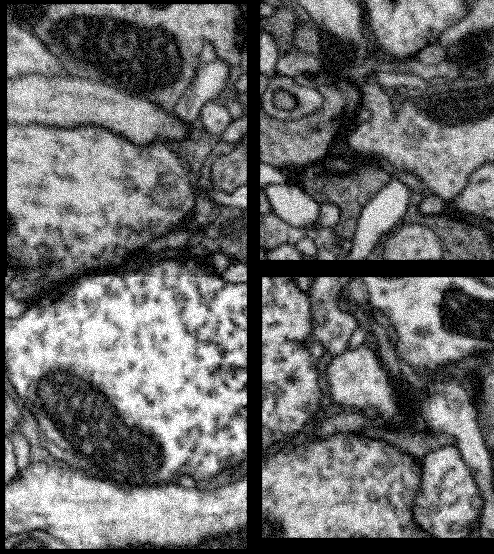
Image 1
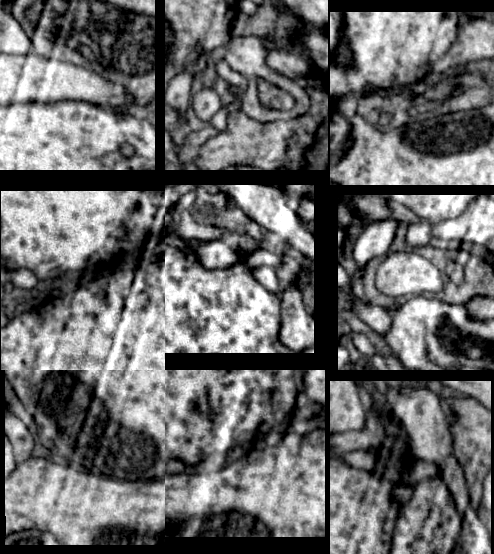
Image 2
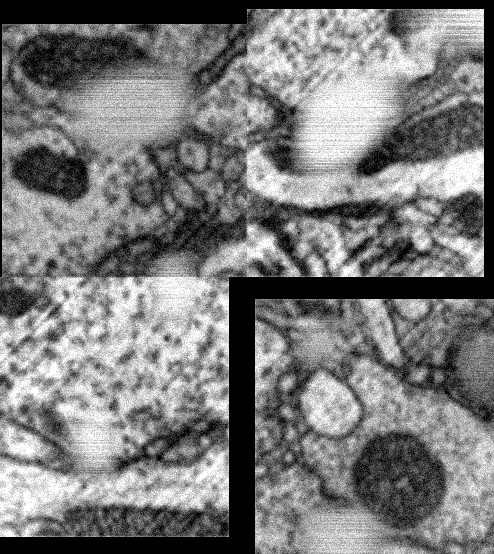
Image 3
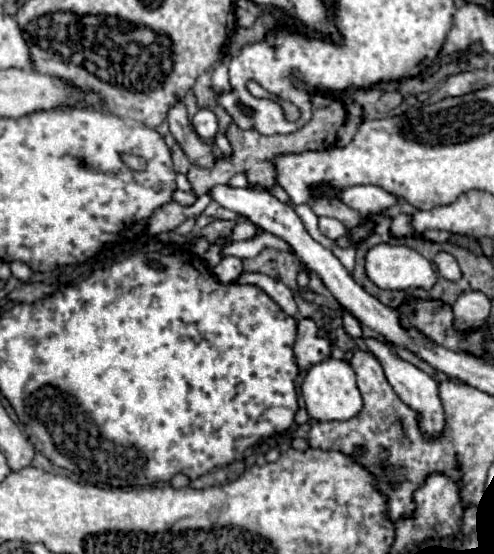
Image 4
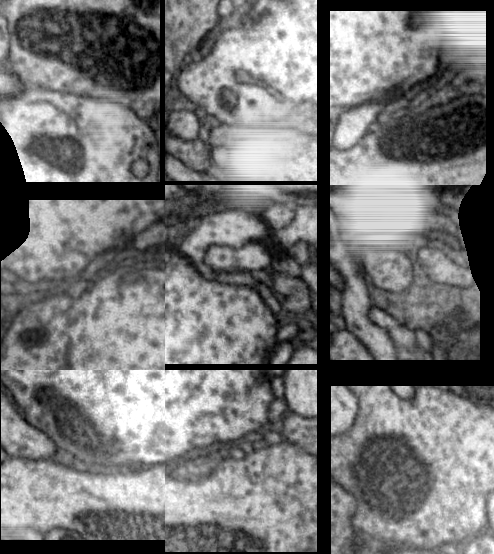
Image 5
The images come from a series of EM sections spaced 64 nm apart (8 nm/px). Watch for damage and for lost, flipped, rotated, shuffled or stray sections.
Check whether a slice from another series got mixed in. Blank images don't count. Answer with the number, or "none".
none

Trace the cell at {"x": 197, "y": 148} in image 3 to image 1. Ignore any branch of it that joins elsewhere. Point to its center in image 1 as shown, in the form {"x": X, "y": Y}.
{"x": 216, "y": 118}

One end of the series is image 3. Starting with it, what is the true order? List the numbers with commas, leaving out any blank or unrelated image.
3, 5, 4, 2, 1

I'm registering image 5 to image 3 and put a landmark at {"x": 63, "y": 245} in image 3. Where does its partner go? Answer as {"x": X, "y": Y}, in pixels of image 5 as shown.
{"x": 63, "y": 237}

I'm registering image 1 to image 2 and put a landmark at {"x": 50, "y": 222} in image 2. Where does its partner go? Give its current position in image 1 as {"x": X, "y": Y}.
{"x": 56, "y": 220}

